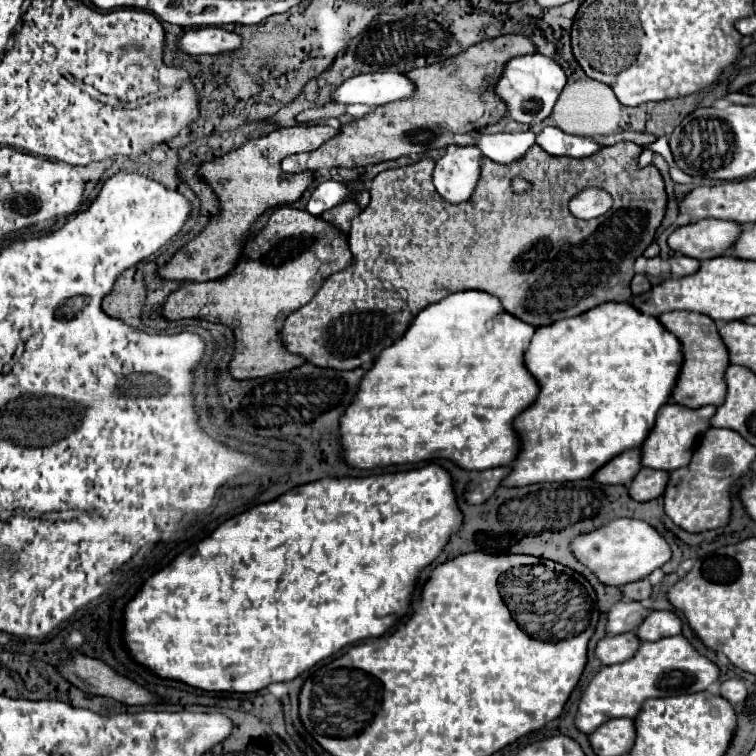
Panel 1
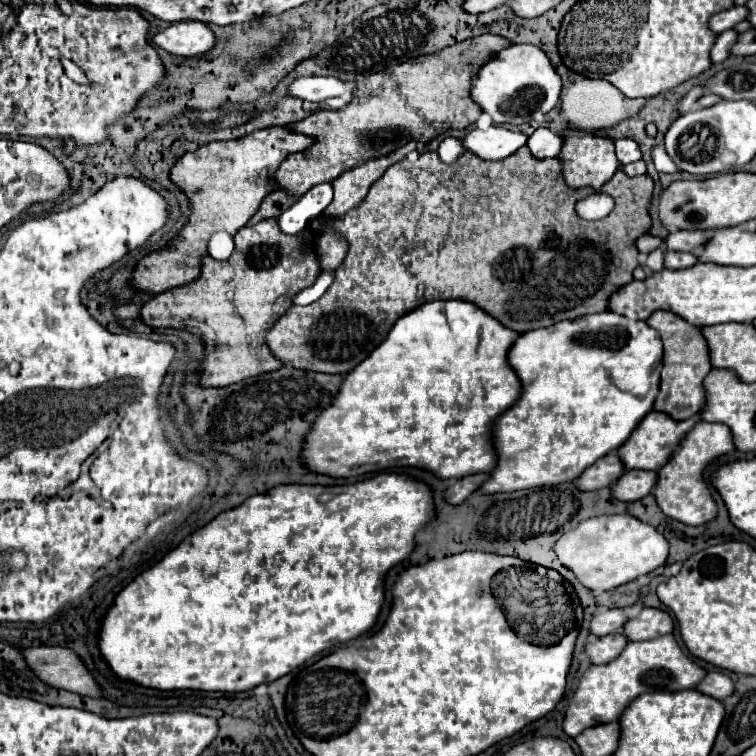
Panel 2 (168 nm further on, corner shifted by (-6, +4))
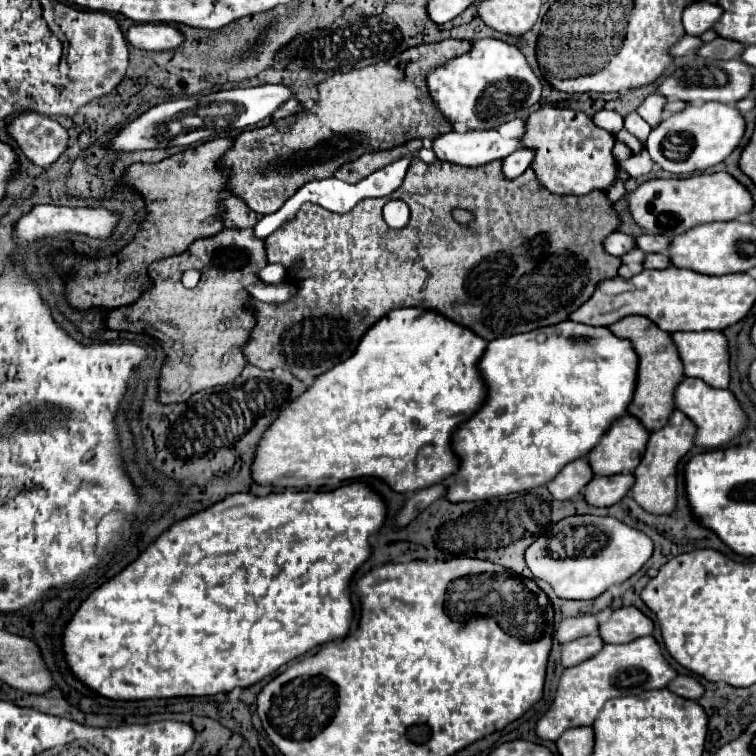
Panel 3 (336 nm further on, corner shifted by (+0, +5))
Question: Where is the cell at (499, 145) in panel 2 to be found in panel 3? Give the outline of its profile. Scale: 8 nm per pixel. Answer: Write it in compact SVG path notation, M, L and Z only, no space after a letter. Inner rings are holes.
M496 129L486 131L450 131L434 139L434 153L440 161L466 167L480 167L494 159L504 159L520 147L518 139L502 139Z

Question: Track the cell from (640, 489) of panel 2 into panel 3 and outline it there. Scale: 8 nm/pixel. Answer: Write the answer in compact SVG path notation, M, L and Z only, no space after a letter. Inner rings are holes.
M618 473L608 477L594 477L586 487L586 501L594 507L610 507L628 495L630 487L634 487L632 473Z

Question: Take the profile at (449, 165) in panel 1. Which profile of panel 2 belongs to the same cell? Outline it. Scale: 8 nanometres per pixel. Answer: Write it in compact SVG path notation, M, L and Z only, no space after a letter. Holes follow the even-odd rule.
M444 138L442 144L438 146L438 156L440 156L440 160L446 162L446 164L454 162L462 152L464 152L464 146L462 146L460 140L456 140L456 138Z

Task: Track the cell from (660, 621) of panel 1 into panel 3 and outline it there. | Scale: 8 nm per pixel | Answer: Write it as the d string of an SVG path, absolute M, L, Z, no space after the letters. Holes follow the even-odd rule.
M620 607L612 617L600 625L600 637L604 643L630 643L638 637L652 635L654 623L636 607Z

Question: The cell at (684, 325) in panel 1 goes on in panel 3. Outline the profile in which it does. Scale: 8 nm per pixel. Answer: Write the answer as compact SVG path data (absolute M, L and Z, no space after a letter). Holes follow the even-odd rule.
M644 315L624 317L618 323L610 325L610 331L614 331L614 335L618 337L628 339L640 357L638 385L628 413L638 417L648 431L662 429L666 425L666 419L670 419L674 411L674 387L678 387L678 381L686 377L682 375L682 359L678 359L678 349L674 347L672 335L662 331L660 327L654 327L654 321L646 319Z

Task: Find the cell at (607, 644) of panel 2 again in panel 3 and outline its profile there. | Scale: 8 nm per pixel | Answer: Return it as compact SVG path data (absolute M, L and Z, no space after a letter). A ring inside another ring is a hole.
M588 635L588 637L580 637L576 641L570 641L562 649L562 665L574 667L576 663L582 663L582 661L598 655L598 651L602 651L602 647L604 647L604 641L600 635Z

